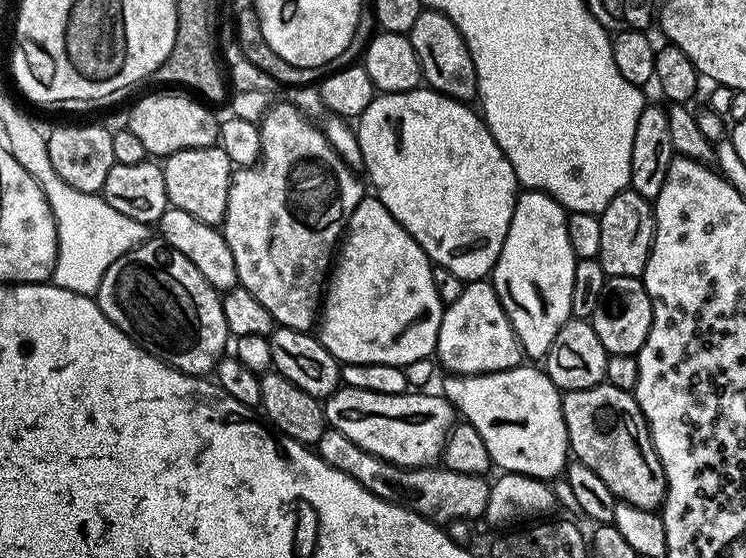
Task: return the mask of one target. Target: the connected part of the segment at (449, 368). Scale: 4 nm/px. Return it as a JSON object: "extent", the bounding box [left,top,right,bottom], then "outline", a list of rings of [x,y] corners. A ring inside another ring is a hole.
{"extent":[434,279,525,376],"outline":[[[491,279],[467,281],[458,302],[445,307],[438,326],[434,356],[439,367],[445,368],[445,373],[461,376],[481,376],[487,372],[501,372],[507,368],[521,367],[525,359],[524,351],[514,334],[514,326],[510,326],[510,318],[506,318],[506,310],[502,310],[502,302],[498,302],[498,294]]]}

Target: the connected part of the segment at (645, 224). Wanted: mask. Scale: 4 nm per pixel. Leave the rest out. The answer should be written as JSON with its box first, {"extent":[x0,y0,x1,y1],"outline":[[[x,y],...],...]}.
{"extent":[598,190,656,277],"outline":[[[625,190],[610,198],[610,206],[599,213],[602,226],[602,250],[598,257],[604,273],[609,276],[643,277],[650,258],[652,239],[656,237],[656,213],[653,201],[642,194]]]}

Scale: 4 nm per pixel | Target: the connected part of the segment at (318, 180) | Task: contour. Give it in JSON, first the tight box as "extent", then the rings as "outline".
{"extent":[222,103,366,332],"outline":[[[273,103],[265,115],[259,120],[258,127],[261,134],[260,159],[253,168],[237,167],[233,171],[232,185],[228,191],[228,201],[226,202],[226,214],[224,215],[222,231],[226,238],[226,246],[230,250],[230,254],[234,254],[234,266],[236,267],[236,278],[239,287],[245,288],[250,294],[254,294],[254,298],[258,298],[258,302],[262,302],[262,306],[266,306],[266,310],[270,310],[273,321],[279,327],[293,328],[299,332],[306,332],[317,323],[322,311],[322,297],[326,291],[326,281],[330,275],[330,269],[334,264],[334,253],[337,251],[344,230],[348,226],[350,214],[354,214],[358,202],[364,199],[366,195],[366,188],[362,180],[362,185],[360,185],[360,180],[352,173],[351,166],[336,153],[335,146],[294,105]]]}

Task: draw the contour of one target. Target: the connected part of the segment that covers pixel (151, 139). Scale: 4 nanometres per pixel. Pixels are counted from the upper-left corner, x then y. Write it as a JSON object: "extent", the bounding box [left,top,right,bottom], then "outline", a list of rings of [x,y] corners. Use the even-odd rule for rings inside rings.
{"extent":[126,90,221,158],"outline":[[[180,90],[152,91],[156,92],[142,97],[129,110],[126,120],[127,128],[142,141],[142,146],[146,146],[149,157],[163,158],[178,150],[205,148],[219,141],[221,121],[208,109],[211,107],[207,103],[201,102],[195,95],[185,94]]]}

